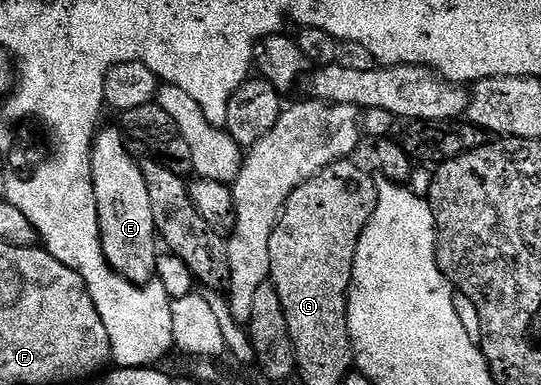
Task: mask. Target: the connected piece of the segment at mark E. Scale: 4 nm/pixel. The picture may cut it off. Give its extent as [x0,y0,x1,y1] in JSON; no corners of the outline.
[92,125,158,284]

